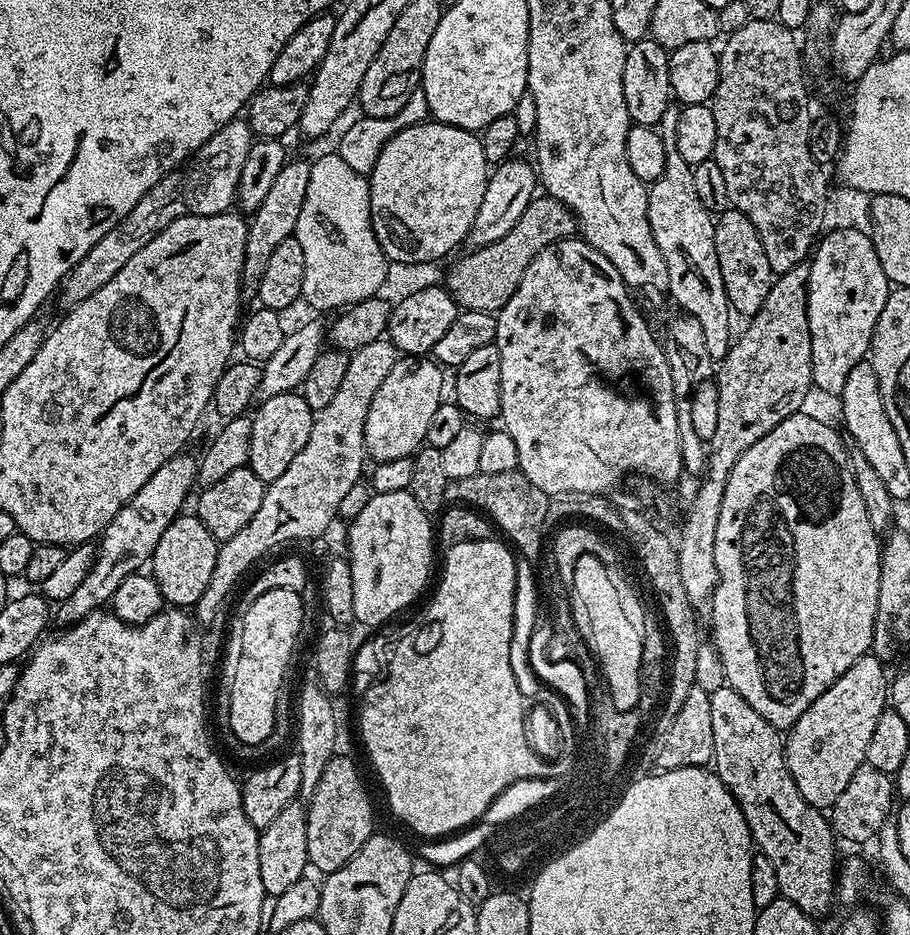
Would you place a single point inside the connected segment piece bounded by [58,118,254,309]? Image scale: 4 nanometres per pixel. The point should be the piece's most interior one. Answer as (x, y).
(205, 184)

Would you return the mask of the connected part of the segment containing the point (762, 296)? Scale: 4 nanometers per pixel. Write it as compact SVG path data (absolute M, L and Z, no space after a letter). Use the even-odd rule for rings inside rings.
M729 207L719 213L712 230L712 238L729 309L735 315L737 312L738 315L744 316L743 318L755 316L762 302L766 302L766 294L770 294L774 279L770 262L766 262L766 250L762 250L762 242L758 238L758 230L754 230L746 214Z

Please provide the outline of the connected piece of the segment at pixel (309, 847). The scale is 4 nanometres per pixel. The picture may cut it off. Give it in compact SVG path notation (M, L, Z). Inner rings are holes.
M334 754L318 778L318 786L310 794L312 800L306 804L306 850L308 863L320 874L336 872L374 835L372 828L372 800L368 788L348 756Z

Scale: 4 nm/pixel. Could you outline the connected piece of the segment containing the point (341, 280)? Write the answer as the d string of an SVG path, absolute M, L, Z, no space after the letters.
M332 152L318 157L317 160L313 159L311 166L306 198L302 202L294 233L294 238L302 246L302 258L306 258L306 274L302 278L300 294L303 303L308 303L312 308L343 310L381 291L379 288L388 276L390 261L372 229L369 177L356 173L343 155L335 156Z

